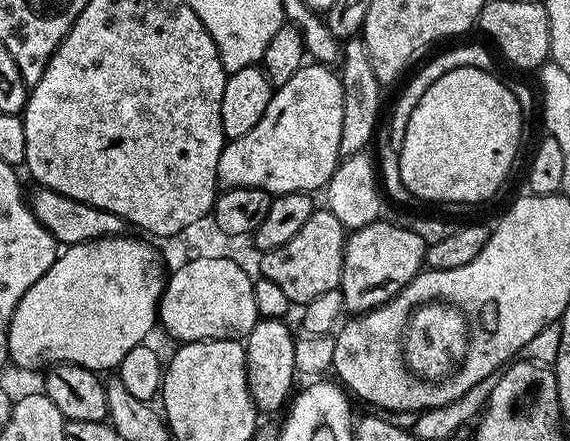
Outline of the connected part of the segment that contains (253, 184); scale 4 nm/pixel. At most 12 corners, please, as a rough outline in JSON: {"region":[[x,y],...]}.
{"region":[[305,64],[225,141],[217,183],[316,192],[340,165],[342,84]]}

